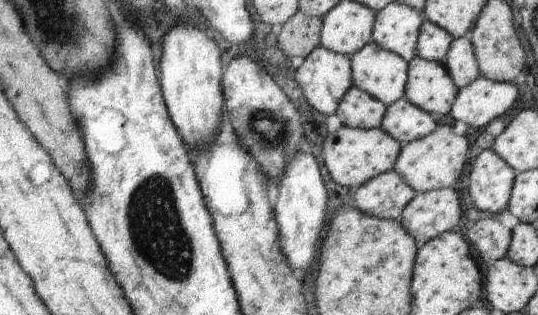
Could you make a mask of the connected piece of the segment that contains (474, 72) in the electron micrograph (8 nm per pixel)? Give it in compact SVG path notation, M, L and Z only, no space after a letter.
M466 37L453 39L442 65L449 71L458 89L480 76L473 45Z

